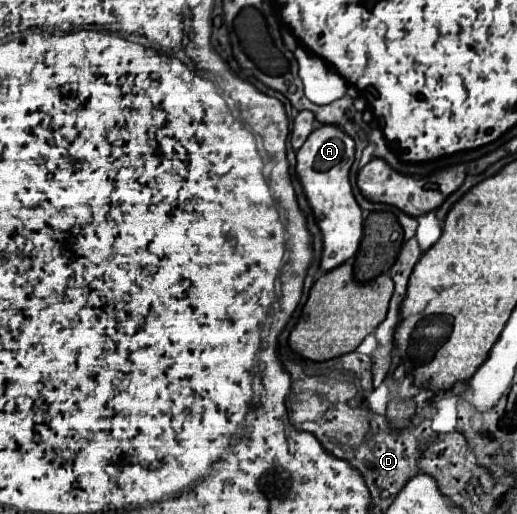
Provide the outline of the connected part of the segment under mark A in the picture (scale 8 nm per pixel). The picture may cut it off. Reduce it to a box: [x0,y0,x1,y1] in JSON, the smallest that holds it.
[297,125,363,271]

